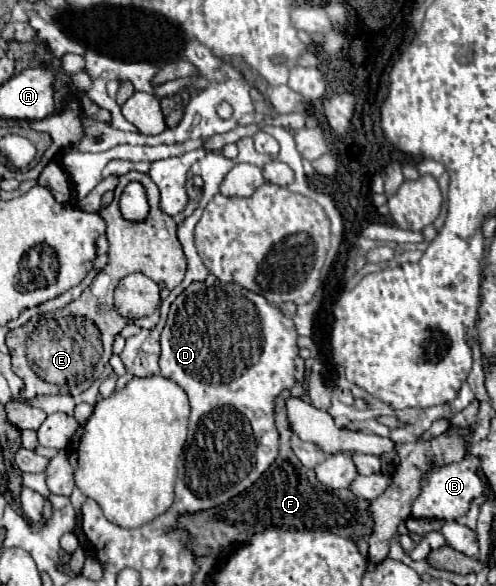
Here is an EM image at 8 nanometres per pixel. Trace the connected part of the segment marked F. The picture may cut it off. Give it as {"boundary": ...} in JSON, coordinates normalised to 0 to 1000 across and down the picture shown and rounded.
{"boundary":[[[571,737],[567,741],[567,761],[563,761],[563,778],[558,785],[530,805],[530,812],[494,840],[486,840],[482,846],[466,850],[462,857],[438,863],[438,867],[425,867],[425,870],[409,870],[401,877],[373,877],[361,884],[361,898],[373,901],[389,922],[381,925],[385,939],[397,945],[397,949],[417,949],[425,945],[425,939],[433,939],[442,945],[442,939],[458,935],[458,928],[490,928],[498,925],[506,915],[530,908],[530,904],[542,904],[542,901],[575,901],[575,904],[659,904],[659,908],[671,908],[671,911],[683,911],[692,918],[704,918],[712,925],[744,915],[752,908],[752,884],[744,877],[744,853],[732,853],[732,850],[720,850],[712,846],[708,840],[692,836],[692,846],[667,833],[659,833],[655,826],[647,826],[635,812],[631,802],[619,802],[603,785],[599,778],[591,775],[587,768],[587,737]]]}

